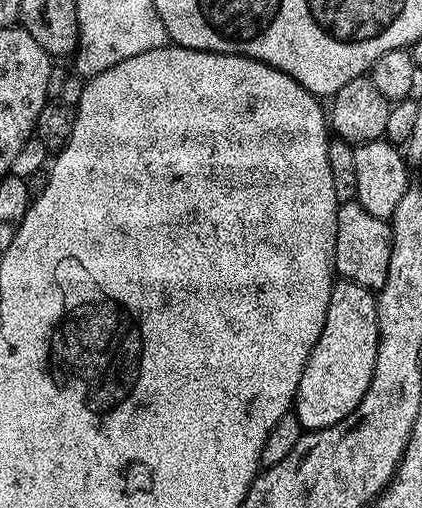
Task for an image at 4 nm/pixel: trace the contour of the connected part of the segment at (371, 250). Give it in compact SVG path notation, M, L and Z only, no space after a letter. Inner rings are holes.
M358 200L344 201L337 211L337 247L335 248L335 272L344 281L352 281L361 287L378 291L389 279L389 255L391 254L391 226L387 221L369 215Z

